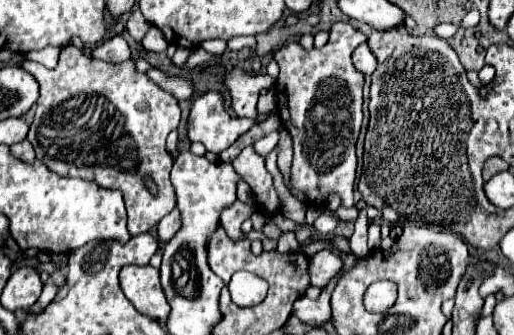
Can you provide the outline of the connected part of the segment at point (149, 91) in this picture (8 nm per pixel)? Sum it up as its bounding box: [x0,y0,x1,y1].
[21,45,181,237]

